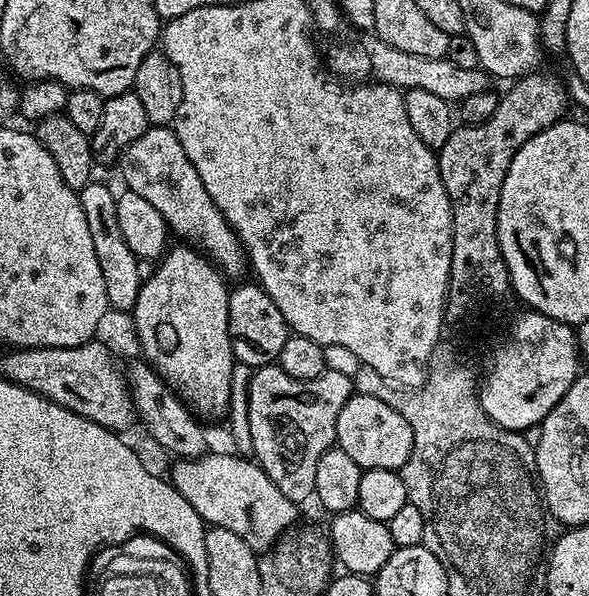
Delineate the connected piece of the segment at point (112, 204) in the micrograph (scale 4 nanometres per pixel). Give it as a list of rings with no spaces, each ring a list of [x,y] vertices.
[[[93,180],[87,182],[78,192],[82,212],[86,212],[86,225],[90,227],[90,236],[94,240],[94,252],[98,255],[98,268],[102,268],[102,280],[106,284],[108,305],[113,311],[131,311],[138,300],[138,292],[142,281],[140,274],[141,259],[130,252],[126,239],[118,228],[118,204],[116,203],[117,191],[111,190],[104,182]]]

